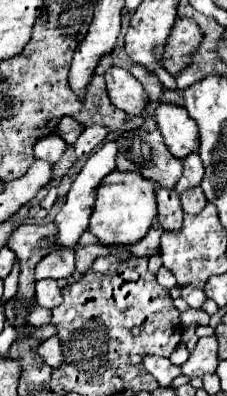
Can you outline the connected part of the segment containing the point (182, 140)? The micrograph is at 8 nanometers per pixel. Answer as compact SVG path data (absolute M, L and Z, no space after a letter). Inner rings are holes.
M160 103L154 109L154 121L172 155L184 159L188 153L198 149L196 121L188 115L188 111L184 111L182 105Z

